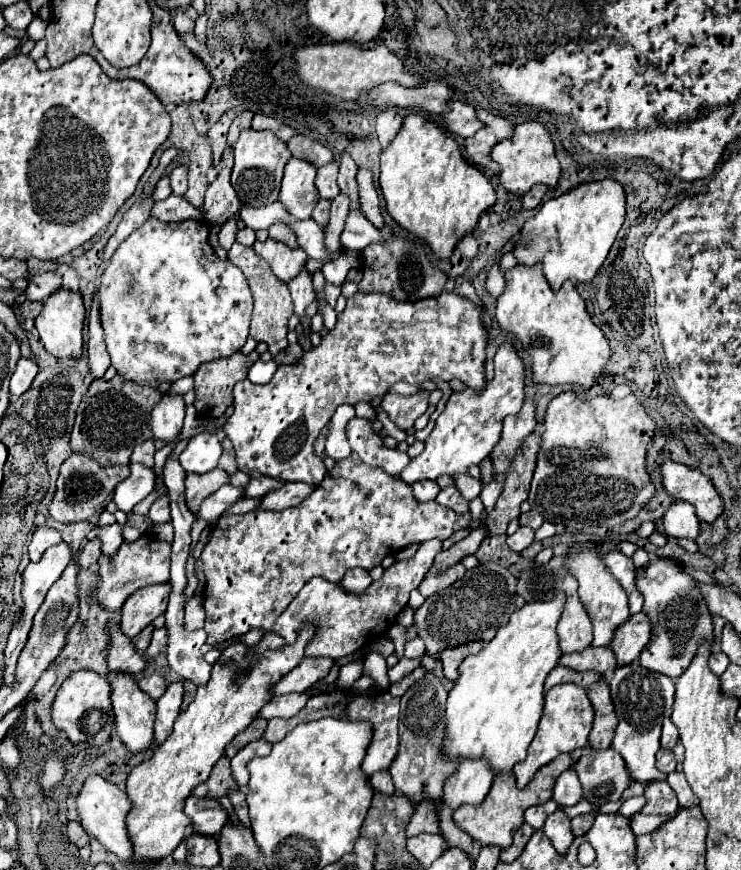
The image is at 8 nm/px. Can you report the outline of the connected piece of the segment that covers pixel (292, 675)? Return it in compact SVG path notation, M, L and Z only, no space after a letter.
M303 658L297 668L285 674L277 684L271 686L273 694L289 694L289 692L305 692L317 680L325 678L333 666L331 658Z

